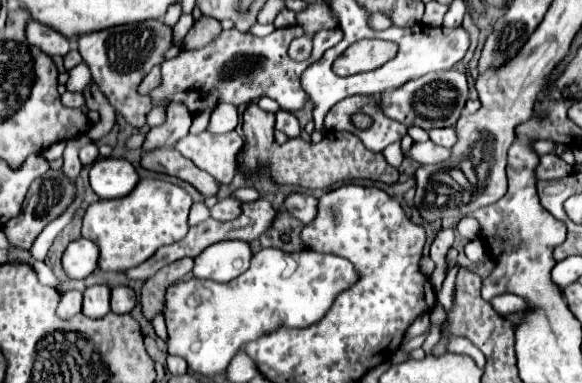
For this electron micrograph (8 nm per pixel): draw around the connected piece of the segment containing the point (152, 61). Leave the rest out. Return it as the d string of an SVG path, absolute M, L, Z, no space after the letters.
M162 20L124 24L78 36L78 50L84 62L88 64L92 78L96 80L100 90L108 96L116 112L120 112L136 128L142 128L146 124L146 116L152 110L150 96L138 94L138 84L156 64L162 64L164 54L172 44L174 44L172 28L166 26Z

